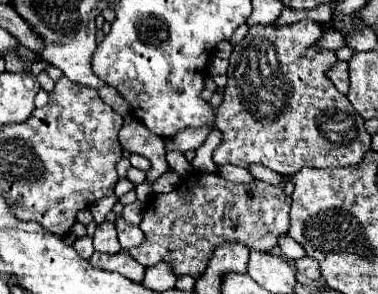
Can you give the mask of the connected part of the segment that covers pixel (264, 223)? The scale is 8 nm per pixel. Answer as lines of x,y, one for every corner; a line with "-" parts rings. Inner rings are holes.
192,172
170,194
150,198
140,222
144,242
132,248
130,256
144,268
168,262
176,276
198,278
220,242
240,242
260,252
270,252
278,246
278,236
288,234
290,204
292,198
284,194
284,184
270,186
262,180
241,184
228,182
218,174

